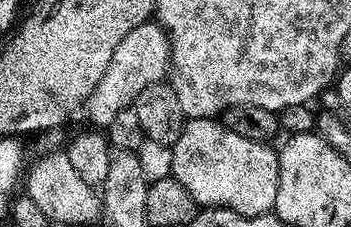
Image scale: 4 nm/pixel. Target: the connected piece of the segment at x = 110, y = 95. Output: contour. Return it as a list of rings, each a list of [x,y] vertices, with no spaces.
[[[152,19],[133,27],[133,31],[121,39],[105,75],[101,75],[101,83],[97,83],[87,101],[86,108],[91,109],[91,115],[97,121],[95,123],[101,127],[111,125],[121,110],[134,106],[137,95],[141,95],[145,87],[160,84],[168,76],[172,65],[171,39],[158,20]]]

